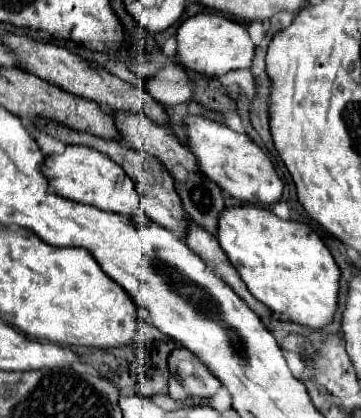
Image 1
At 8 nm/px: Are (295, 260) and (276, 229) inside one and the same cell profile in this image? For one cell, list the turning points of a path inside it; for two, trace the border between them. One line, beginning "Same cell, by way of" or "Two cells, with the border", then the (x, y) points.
Same cell, by way of (278, 248)

